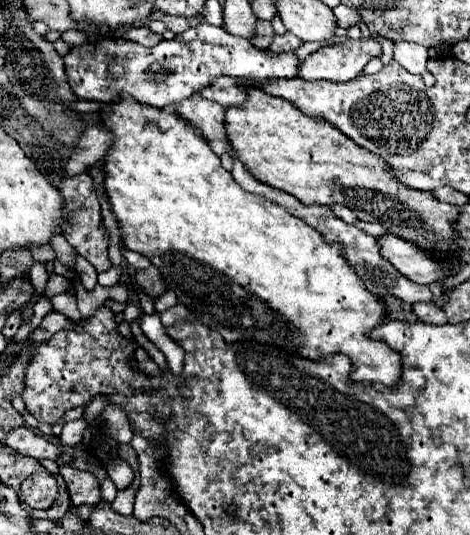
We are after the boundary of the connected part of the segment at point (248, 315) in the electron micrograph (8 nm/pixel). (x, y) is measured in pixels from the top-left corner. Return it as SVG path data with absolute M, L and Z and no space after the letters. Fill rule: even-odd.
M123 95L121 101L111 103L109 109L101 109L99 113L101 113L101 125L113 133L113 145L109 147L109 151L103 157L103 169L105 169L103 171L105 173L103 191L109 199L109 205L111 205L111 211L117 219L117 223L121 227L121 239L129 251L135 251L135 253L149 257L149 261L161 271L167 287L171 287L177 293L179 303L183 303L197 319L201 319L213 331L219 331L221 337L225 339L225 343L233 343L241 337L255 337L259 341L267 341L267 343L277 345L289 353L309 357L309 359L317 359L317 357L321 359L325 355L343 353L355 365L355 371L351 373L353 381L383 383L387 387L393 387L393 383L401 375L401 357L397 357L397 351L387 347L387 343L371 341L367 337L369 329L377 327L377 323L383 323L383 311L385 311L383 303L379 301L379 297L365 291L365 285L361 283L361 279L357 279L357 275L353 275L349 271L345 259L341 257L341 245L325 243L325 239L321 239L321 233L317 233L313 227L309 227L303 219L289 215L281 205L277 205L277 203L273 203L261 195L253 195L253 193L243 191L233 181L231 173L221 167L219 157L211 151L205 137L199 135L197 129L179 113L175 113L175 111L169 113L165 109L157 109L157 107L149 107L145 103L137 103L135 99L129 99L129 95Z

